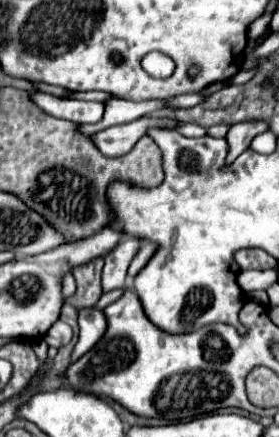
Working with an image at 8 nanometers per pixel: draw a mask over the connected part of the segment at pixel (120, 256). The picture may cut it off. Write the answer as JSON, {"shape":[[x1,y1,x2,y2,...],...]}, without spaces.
{"shape":[[125,237,117,247,105,255,105,265,101,273,101,287,103,293,113,291,113,289,123,289,125,287,125,277,127,277,127,267,137,253,137,247,141,245,139,239,135,237]]}

